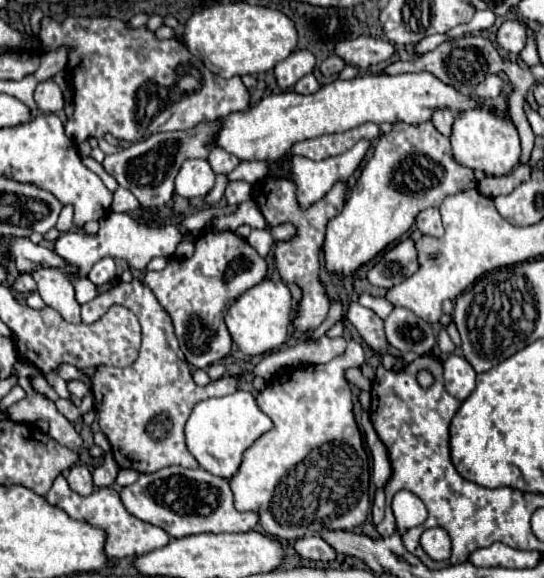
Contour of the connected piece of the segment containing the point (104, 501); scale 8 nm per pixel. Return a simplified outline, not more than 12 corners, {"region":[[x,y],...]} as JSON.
{"region":[[59,475],[45,499],[107,533],[111,559],[165,547],[171,537],[133,517],[115,489],[81,497]]}

